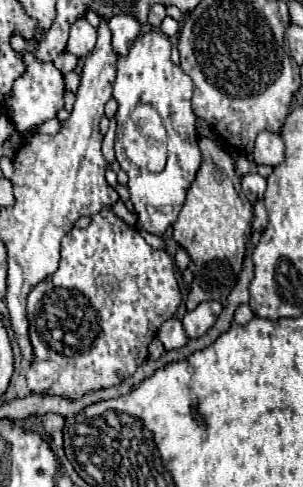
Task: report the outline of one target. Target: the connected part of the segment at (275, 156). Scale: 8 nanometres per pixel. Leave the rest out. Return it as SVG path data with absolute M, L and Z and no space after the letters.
M262 131L256 137L256 145L254 145L254 153L252 153L256 163L262 165L280 165L284 163L284 141L278 133L270 133L270 131Z

